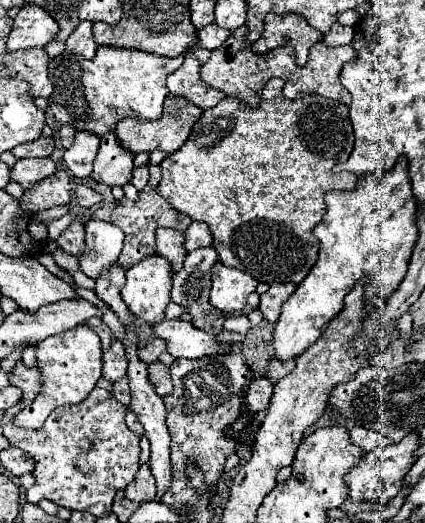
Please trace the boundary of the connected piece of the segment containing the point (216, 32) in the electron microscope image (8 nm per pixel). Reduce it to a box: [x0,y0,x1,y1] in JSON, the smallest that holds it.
[198,24,230,50]

